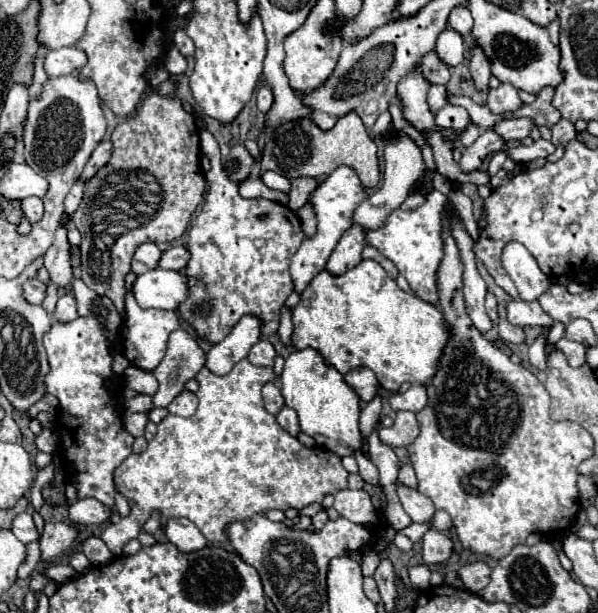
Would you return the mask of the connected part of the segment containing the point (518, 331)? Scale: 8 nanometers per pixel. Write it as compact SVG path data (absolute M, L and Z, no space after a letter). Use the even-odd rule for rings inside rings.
M503 301L499 303L499 335L501 335L501 339L505 339L509 343L523 343L525 341L523 329L517 325L511 325L507 321L507 309L505 309Z

